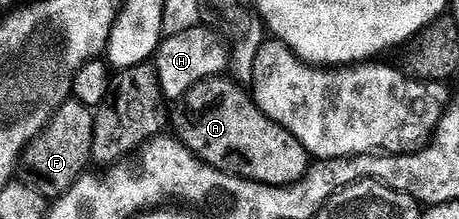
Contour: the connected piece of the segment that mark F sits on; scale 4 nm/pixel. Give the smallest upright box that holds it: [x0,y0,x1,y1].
[19,100,94,200]

